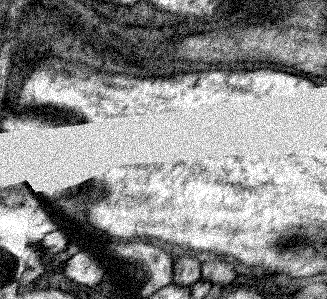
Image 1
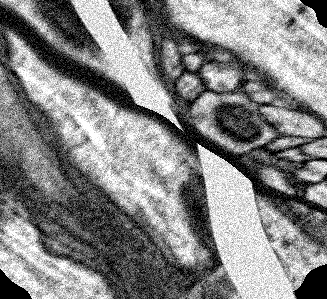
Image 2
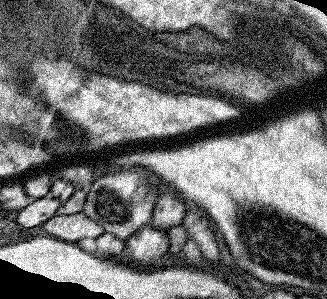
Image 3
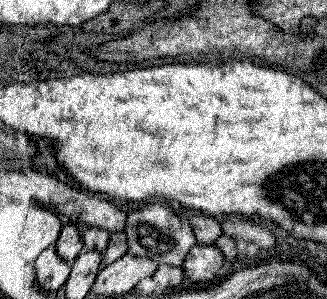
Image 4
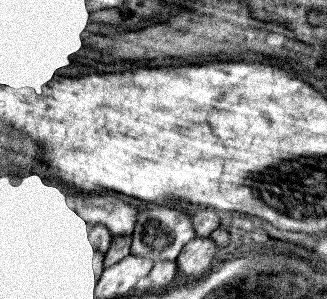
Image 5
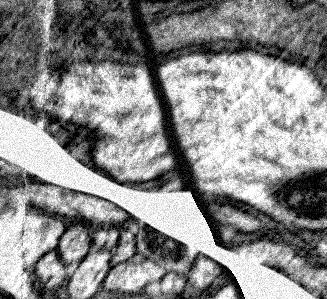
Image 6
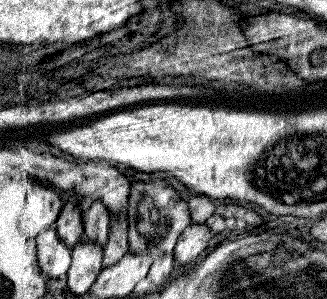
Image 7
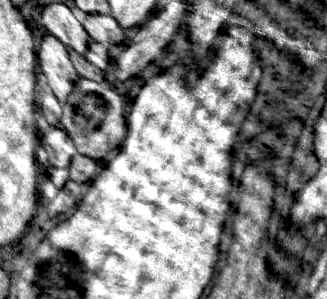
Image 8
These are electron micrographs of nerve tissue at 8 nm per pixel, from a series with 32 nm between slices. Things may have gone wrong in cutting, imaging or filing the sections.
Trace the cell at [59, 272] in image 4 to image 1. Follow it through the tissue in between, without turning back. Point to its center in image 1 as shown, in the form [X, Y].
[53, 242]

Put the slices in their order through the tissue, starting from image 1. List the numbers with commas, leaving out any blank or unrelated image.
1, 2, 8, 6, 3, 4, 7, 5

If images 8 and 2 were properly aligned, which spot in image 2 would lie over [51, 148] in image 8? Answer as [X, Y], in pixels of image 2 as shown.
[223, 68]

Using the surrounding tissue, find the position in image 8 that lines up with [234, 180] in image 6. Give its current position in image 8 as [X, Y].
[94, 211]

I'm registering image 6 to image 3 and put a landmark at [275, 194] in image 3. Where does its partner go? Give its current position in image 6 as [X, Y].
[298, 158]

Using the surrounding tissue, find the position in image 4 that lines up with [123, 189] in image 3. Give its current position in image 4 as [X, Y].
[157, 219]

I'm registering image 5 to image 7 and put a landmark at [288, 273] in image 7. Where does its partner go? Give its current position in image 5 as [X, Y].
[292, 295]

